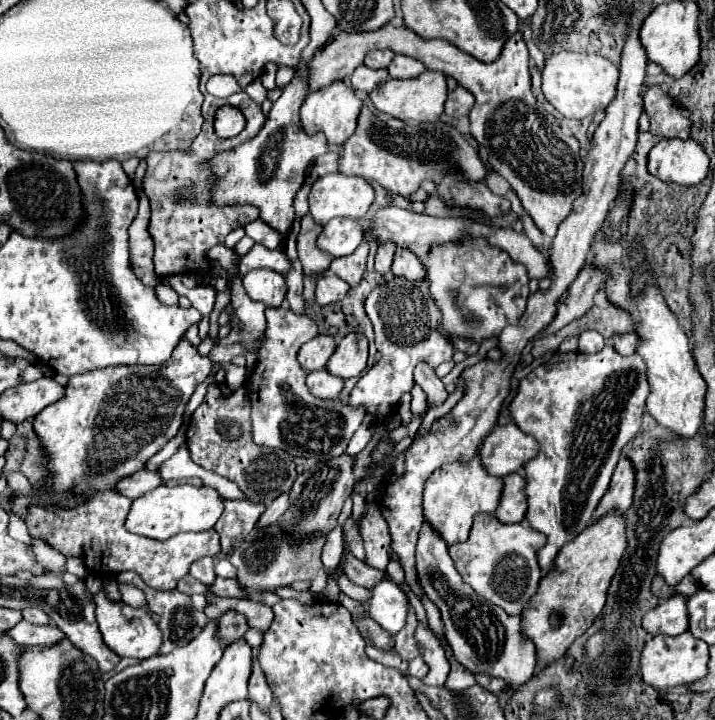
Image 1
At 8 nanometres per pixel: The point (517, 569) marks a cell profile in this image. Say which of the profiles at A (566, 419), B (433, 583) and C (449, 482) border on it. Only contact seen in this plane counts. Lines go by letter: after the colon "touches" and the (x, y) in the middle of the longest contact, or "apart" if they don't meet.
A: touches (541, 546)
B: touches (473, 590)
C: touches (471, 528)

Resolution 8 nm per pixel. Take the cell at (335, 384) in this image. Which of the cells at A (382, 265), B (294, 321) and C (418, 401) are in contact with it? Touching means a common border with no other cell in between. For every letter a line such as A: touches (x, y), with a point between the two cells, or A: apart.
A: apart
B: touches (316, 396)
C: apart

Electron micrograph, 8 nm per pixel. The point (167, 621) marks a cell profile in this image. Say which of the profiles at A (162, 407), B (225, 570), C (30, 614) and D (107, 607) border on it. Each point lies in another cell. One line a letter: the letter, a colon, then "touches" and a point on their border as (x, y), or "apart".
A: touches (145, 582)
B: apart
C: apart
D: touches (158, 627)

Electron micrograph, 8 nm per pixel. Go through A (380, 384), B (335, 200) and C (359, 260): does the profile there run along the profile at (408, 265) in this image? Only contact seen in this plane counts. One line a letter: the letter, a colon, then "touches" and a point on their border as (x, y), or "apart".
A: touches (409, 280)
B: apart
C: apart

